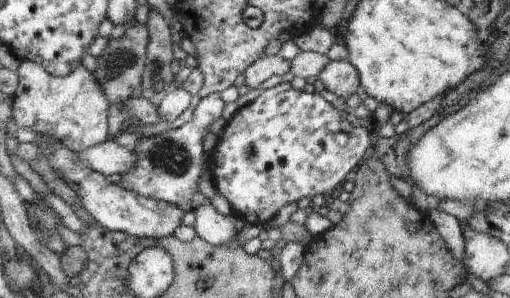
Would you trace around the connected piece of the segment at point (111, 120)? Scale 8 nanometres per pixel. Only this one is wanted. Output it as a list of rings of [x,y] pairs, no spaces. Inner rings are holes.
[[[132,95],[117,104],[109,104],[107,140],[113,139],[134,120],[138,120],[140,125],[162,122],[157,106],[140,95]]]

